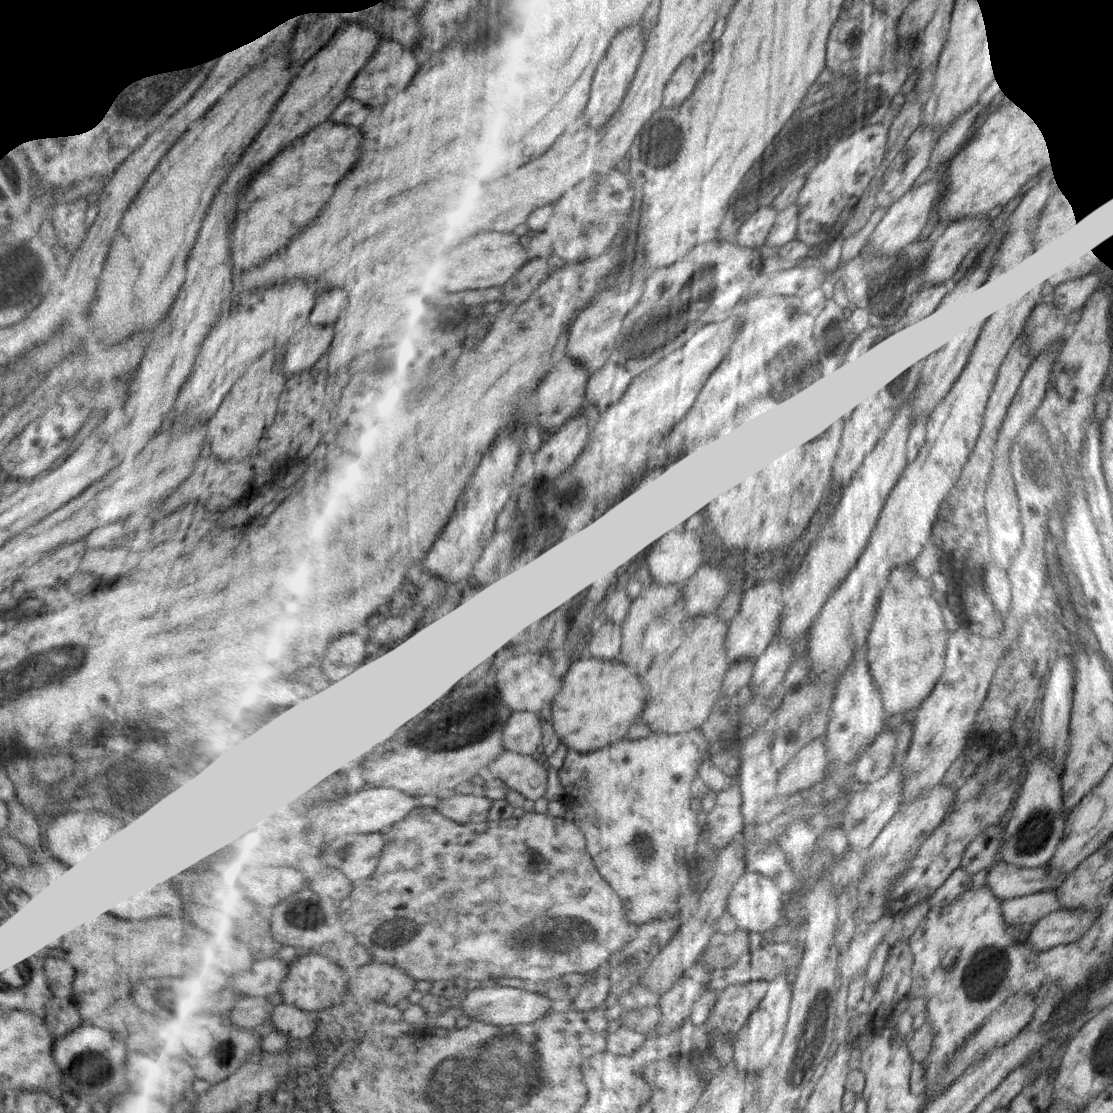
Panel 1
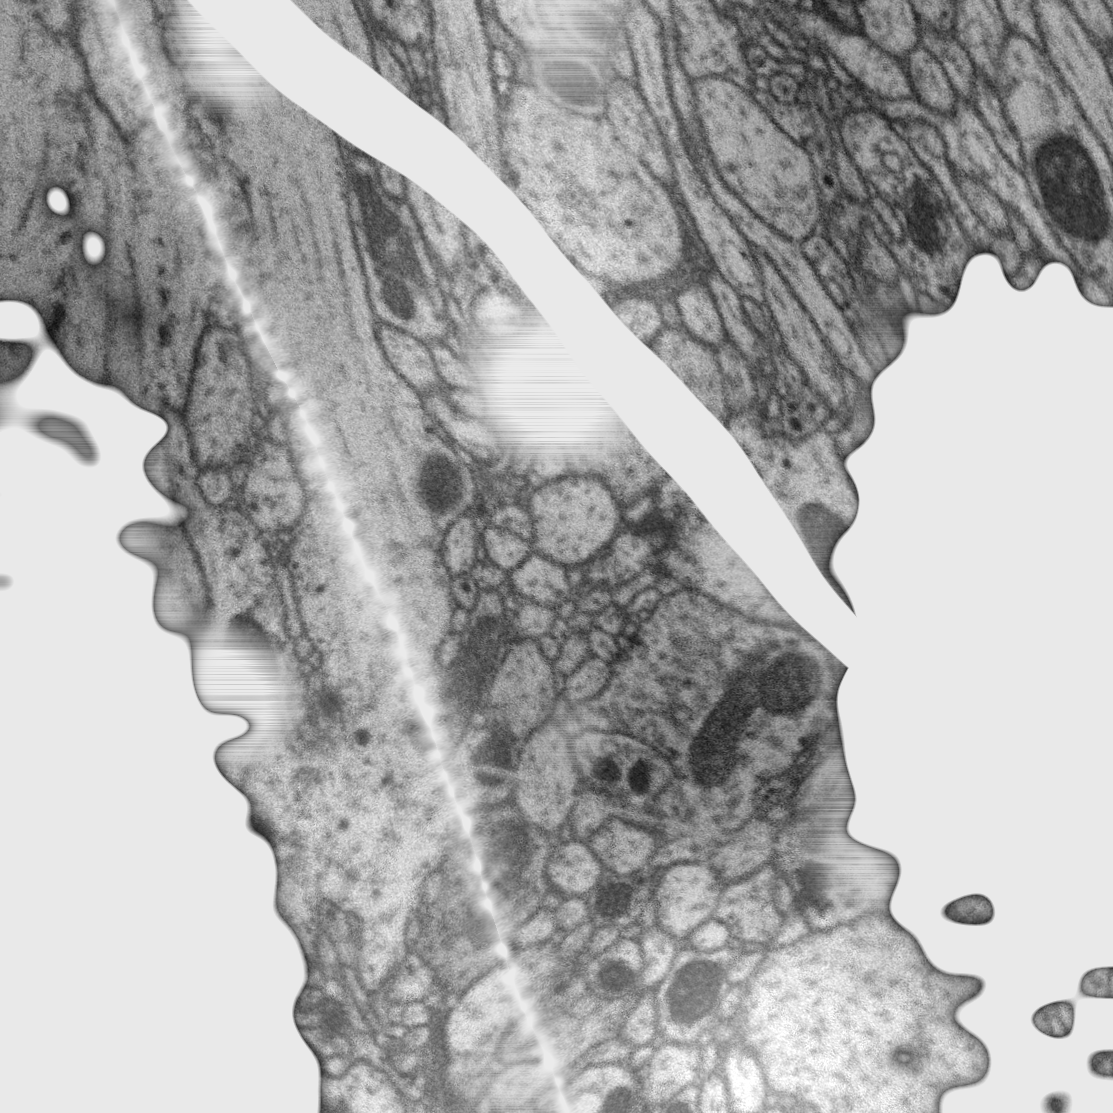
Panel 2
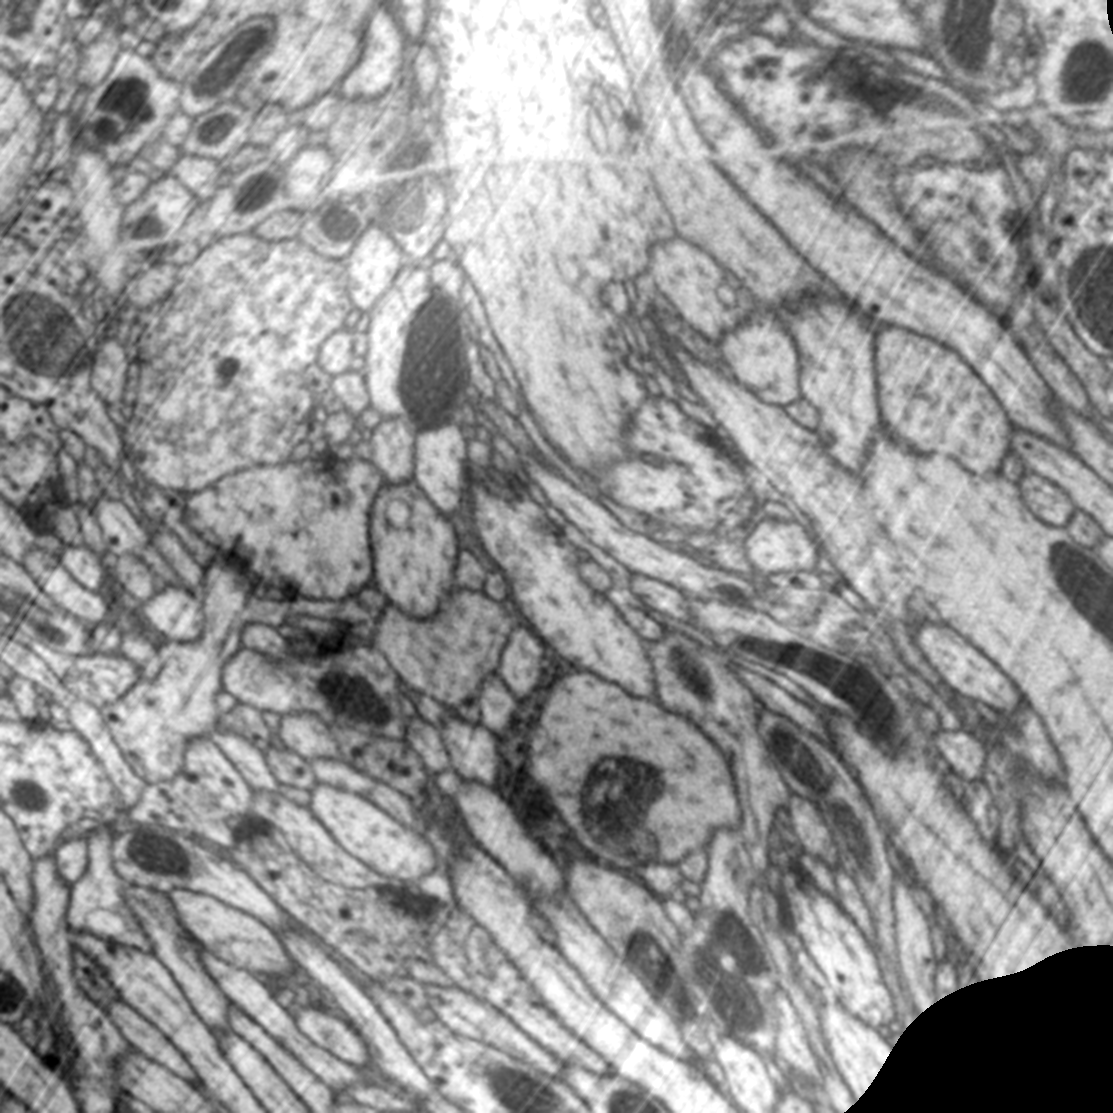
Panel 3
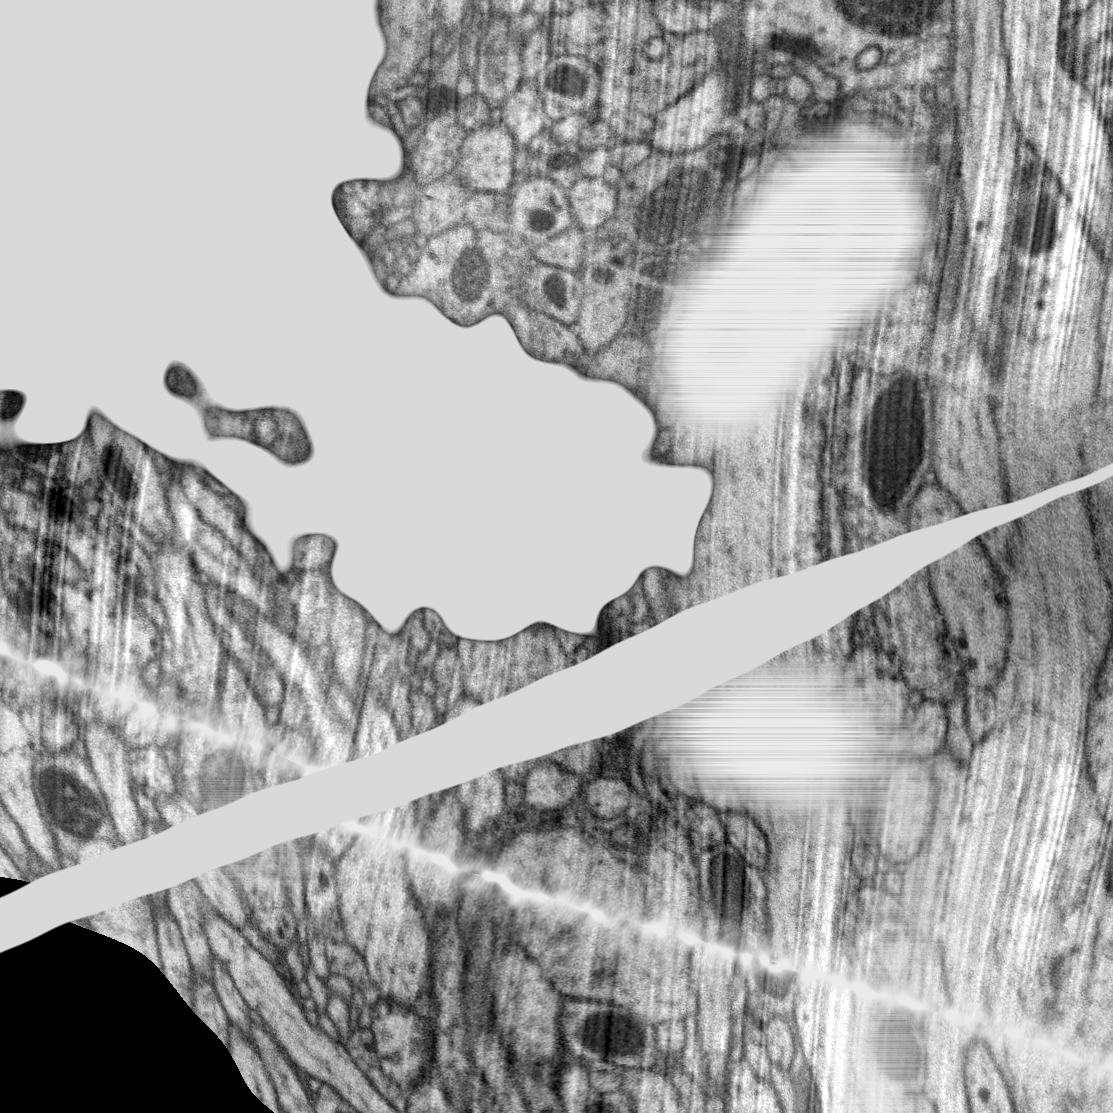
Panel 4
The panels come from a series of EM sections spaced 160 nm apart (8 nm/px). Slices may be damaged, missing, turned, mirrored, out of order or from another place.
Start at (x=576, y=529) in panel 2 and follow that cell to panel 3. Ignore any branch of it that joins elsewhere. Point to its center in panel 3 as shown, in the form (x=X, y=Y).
(x=412, y=569)

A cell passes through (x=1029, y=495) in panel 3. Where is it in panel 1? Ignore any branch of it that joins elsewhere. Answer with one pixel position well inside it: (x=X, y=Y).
(x=388, y=75)

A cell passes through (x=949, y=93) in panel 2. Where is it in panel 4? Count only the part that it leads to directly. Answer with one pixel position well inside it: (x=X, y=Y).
(x=293, y=1101)

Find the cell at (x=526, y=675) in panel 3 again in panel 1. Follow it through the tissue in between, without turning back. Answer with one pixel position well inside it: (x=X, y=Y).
(x=673, y=554)

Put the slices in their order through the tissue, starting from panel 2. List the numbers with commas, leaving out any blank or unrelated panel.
2, 4, 1, 3

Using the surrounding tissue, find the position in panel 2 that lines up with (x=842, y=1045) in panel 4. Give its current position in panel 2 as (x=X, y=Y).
(x=278, y=114)

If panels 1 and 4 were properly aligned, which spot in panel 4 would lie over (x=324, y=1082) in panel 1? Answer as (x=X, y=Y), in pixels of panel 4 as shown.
(x=396, y=112)

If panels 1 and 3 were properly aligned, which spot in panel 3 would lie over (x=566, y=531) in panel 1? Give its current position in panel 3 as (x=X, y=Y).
(x=506, y=552)

